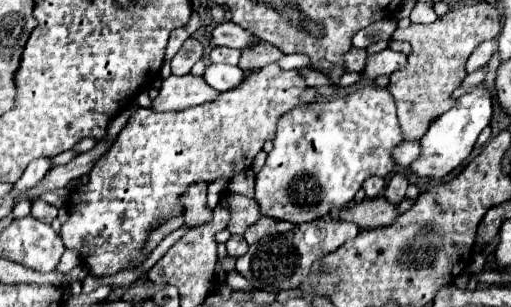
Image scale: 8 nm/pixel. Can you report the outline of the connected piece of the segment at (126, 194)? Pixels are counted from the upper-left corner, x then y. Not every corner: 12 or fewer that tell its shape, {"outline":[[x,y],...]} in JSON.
{"outline":[[269,64],[215,102],[139,108],[73,188],[65,248],[141,264],[199,180],[233,178],[301,104]]}

